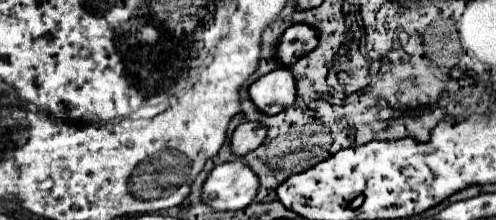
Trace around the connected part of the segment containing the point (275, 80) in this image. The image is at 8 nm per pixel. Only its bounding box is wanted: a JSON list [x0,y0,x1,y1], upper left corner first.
[249,68,295,114]

